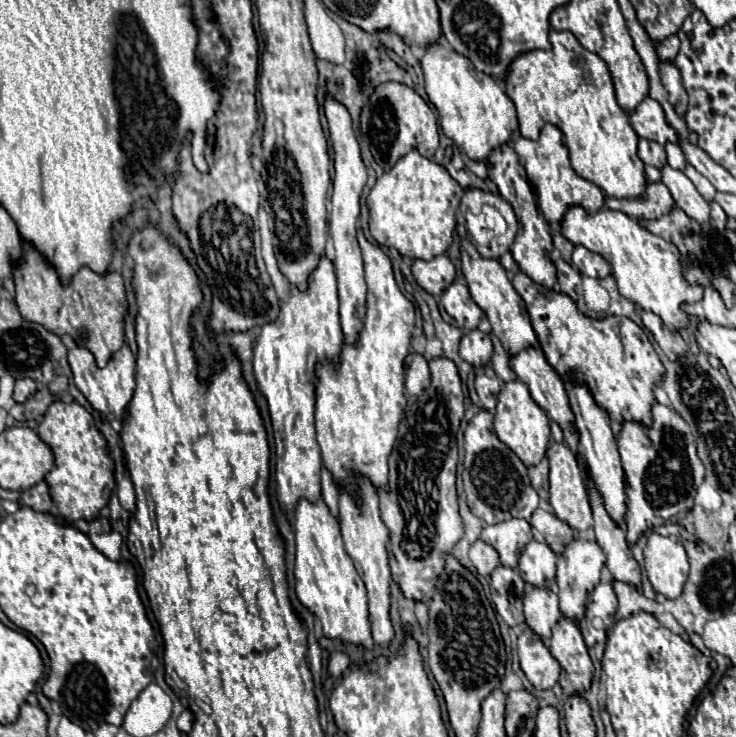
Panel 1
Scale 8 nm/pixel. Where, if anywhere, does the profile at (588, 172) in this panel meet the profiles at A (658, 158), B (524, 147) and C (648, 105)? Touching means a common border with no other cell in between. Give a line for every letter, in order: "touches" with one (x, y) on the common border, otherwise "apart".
A: touches (637, 154)
B: touches (568, 153)
C: touches (631, 126)

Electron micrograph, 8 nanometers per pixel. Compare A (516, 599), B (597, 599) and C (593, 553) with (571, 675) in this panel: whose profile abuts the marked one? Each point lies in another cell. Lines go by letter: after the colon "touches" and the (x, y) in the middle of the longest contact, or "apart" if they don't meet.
A: apart
B: touches (581, 634)
C: touches (569, 617)

